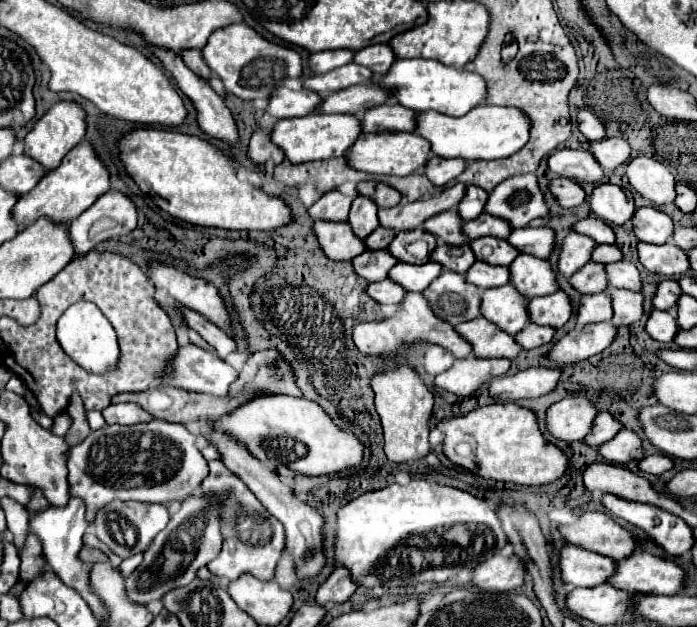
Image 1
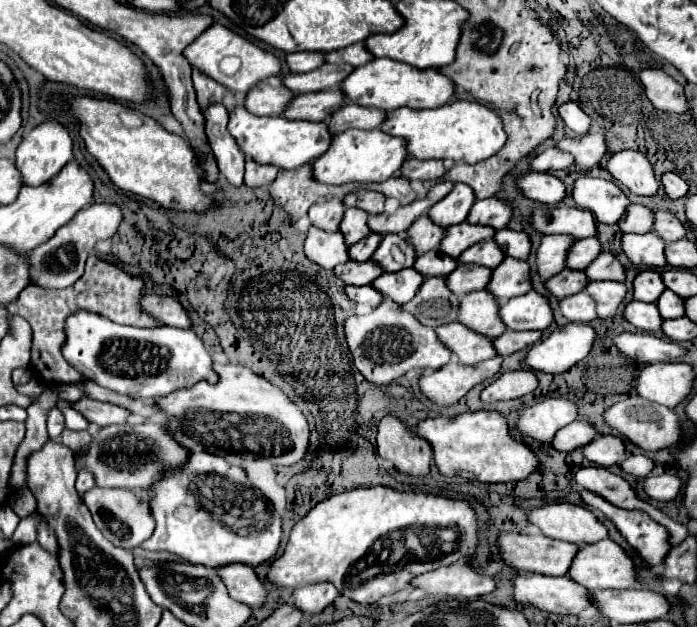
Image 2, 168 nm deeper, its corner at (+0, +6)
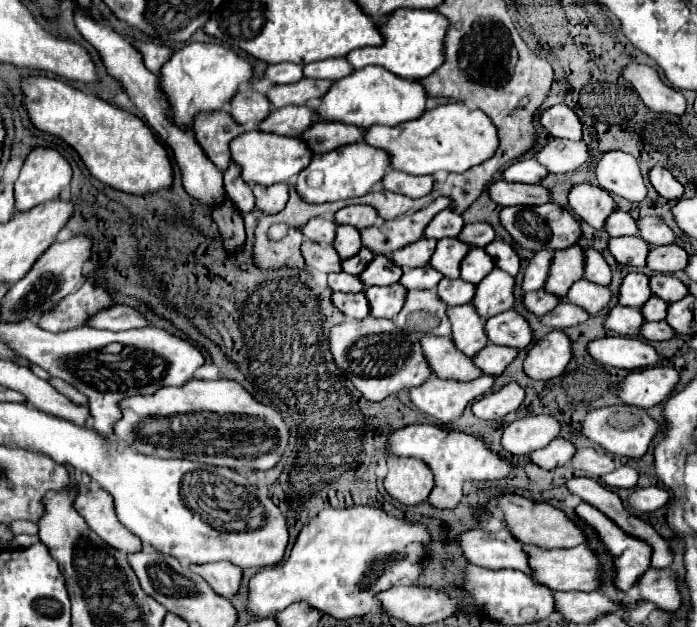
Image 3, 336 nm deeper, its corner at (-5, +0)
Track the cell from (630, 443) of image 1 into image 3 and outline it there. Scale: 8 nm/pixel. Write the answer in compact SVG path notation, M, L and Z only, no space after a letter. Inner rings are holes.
M580 449L570 463L574 469L590 475L590 477L602 477L606 473L612 473L616 469L614 459L598 449Z

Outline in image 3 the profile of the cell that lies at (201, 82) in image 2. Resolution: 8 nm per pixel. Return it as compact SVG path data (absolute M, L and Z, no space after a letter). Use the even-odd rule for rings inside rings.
M228 111L198 113L194 119L194 135L198 145L222 171L230 163L228 143L240 133L244 133L244 125L234 121L234 117Z

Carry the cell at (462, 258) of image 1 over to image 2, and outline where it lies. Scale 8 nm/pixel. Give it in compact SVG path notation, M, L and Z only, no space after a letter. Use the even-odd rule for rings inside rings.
M427 251L427 255L421 255L415 259L415 269L425 277L445 277L449 275L459 263L439 251Z

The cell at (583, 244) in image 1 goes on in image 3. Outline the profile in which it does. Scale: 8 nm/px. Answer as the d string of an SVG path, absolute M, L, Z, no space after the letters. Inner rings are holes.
M542 249L530 259L526 273L524 273L524 281L522 281L524 291L544 289L544 283L546 283L548 273L550 273L552 257L554 257L554 249Z

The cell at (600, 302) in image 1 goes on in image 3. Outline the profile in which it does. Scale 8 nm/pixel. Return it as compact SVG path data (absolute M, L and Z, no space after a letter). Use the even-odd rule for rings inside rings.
M568 301L560 303L552 313L546 313L542 317L542 321L546 325L552 325L554 329L566 329L566 327L574 327L574 325L580 325L584 321L588 321L588 313L584 309L580 309L578 305L572 305Z

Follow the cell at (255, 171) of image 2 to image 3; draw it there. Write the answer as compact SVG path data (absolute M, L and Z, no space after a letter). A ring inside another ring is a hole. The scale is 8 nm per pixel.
M252 185L256 207L266 213L278 213L284 209L288 201L288 187L286 185Z

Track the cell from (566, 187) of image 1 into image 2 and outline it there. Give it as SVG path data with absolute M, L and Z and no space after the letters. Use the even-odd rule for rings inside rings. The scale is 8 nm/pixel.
M527 171L519 175L515 185L525 197L547 205L557 205L565 197L565 185L551 173Z

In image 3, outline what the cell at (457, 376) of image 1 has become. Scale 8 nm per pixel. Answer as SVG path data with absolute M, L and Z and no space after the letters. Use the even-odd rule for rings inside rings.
M434 375L424 385L410 389L410 399L418 409L448 425L460 419L470 401L490 393L494 381L496 375L480 375L472 381L454 381Z

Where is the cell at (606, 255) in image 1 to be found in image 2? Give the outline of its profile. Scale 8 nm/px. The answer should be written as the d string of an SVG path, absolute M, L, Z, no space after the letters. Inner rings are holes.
M595 237L575 241L567 251L567 269L583 271L601 253L601 243Z

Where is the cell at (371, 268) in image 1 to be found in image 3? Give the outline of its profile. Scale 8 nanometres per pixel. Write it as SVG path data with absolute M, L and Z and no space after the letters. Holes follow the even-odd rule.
M340 271L340 273L330 273L330 275L328 275L328 285L330 285L334 291L342 291L342 293L360 293L360 291L366 289L358 275L348 275L348 273L344 273L344 271Z

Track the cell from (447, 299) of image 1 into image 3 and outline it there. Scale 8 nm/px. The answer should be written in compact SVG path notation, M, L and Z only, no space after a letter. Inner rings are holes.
M434 289L408 291L408 303L404 303L404 309L396 317L396 323L400 325L400 329L416 333L418 337L450 335L452 327L446 309L448 305L444 305Z

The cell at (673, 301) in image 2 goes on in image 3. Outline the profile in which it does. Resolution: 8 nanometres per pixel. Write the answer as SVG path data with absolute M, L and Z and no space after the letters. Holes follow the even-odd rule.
M652 295L648 299L648 305L642 307L642 313L644 313L646 321L664 321L666 313L668 313L668 303L664 303L660 297Z

